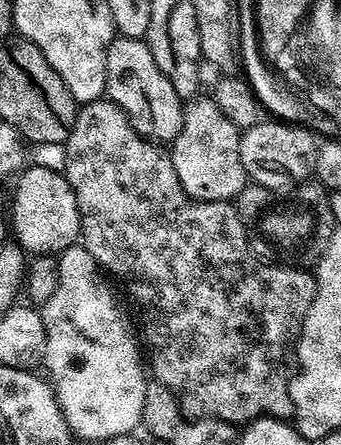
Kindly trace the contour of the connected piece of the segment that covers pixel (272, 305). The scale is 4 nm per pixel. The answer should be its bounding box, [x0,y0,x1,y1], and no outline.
[62,98,315,425]

